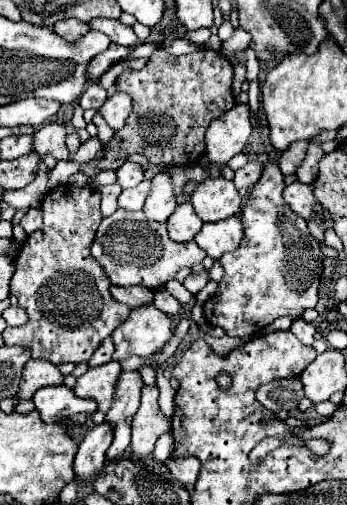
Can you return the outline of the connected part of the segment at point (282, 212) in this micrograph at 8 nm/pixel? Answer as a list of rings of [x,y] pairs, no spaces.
[[[269,164],[241,212],[245,226],[241,246],[219,258],[225,272],[217,292],[203,304],[203,314],[211,326],[223,328],[227,336],[249,336],[281,316],[301,316],[317,304],[325,256],[319,242],[309,234],[307,222],[283,202],[283,188],[285,182],[279,166]]]

